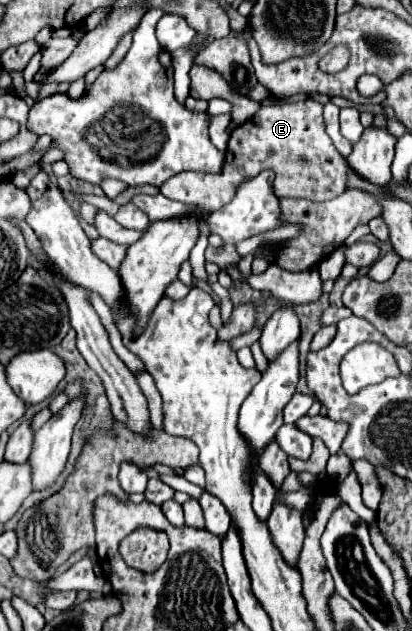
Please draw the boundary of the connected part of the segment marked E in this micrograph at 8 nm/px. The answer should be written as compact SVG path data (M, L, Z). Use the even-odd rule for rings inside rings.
M303 100L303 102L287 102L287 104L279 104L279 106L261 106L261 110L249 118L249 122L239 124L237 128L233 128L231 138L229 138L229 146L225 152L225 166L223 172L215 178L201 178L201 174L197 172L185 172L185 174L177 174L173 178L169 178L169 182L165 182L159 192L165 198L189 204L189 206L199 206L207 212L219 210L221 206L229 204L229 200L235 196L237 188L249 180L255 178L259 172L271 168L277 178L273 184L273 194L277 198L309 198L309 200L331 200L335 196L339 196L345 188L347 188L347 160L337 152L337 148L333 146L331 138L325 132L325 124L323 124L323 104L315 102L315 100Z

